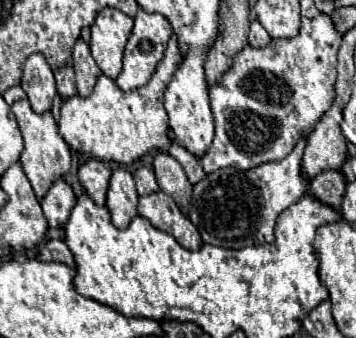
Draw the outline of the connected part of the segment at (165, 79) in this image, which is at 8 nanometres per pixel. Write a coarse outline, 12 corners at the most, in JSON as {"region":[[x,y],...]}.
{"region":[[177,37],[149,83],[121,91],[103,73],[67,97],[59,135],[121,165],[167,151],[163,91]]}

